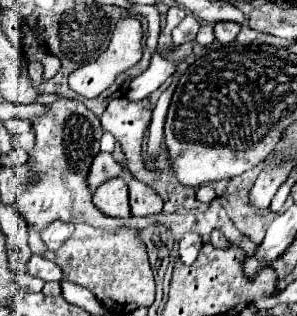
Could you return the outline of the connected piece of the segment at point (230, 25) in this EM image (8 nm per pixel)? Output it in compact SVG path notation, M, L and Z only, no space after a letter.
M217 22L217 24L213 26L213 30L215 30L217 42L229 44L229 42L233 42L233 40L237 38L237 34L239 34L239 24L235 24L235 22Z

